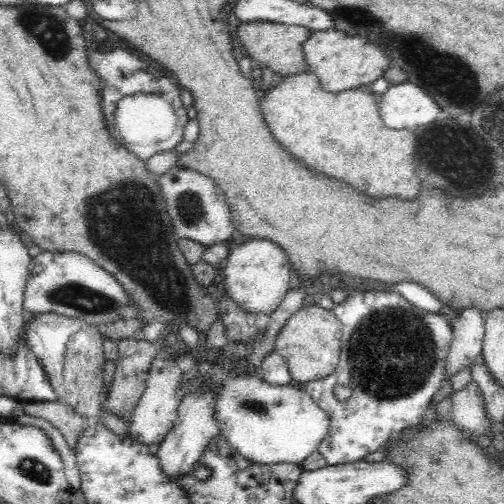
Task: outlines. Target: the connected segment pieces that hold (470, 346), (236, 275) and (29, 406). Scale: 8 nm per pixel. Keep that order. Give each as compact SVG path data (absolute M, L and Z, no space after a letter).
M476 308L460 312L453 324L453 341L445 361L444 376L451 378L462 368L480 360L485 333L485 318Z
M248 240L232 246L223 262L224 289L236 306L250 314L270 314L278 308L290 289L290 276L294 269L282 247L270 240Z
M58 401L22 402L25 414L51 422L65 438L70 450L76 448L79 436L89 427L87 418L74 411L74 407Z

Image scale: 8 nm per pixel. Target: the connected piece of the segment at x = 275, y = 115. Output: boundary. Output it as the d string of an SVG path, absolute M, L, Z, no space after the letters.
M312 72L296 74L276 79L271 88L260 98L260 109L264 122L274 138L296 158L300 158L310 168L324 172L336 180L354 184L360 192L372 198L398 196L416 198L420 190L420 178L414 170L414 134L406 134L404 129L386 127L379 114L378 96L366 87L348 89L342 92L326 92L319 79Z

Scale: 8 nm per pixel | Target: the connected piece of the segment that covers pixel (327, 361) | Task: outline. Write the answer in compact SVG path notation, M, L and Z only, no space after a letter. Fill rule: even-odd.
M314 300L300 307L282 326L274 350L288 365L293 384L301 385L332 374L341 353L342 325L332 310L324 309Z

